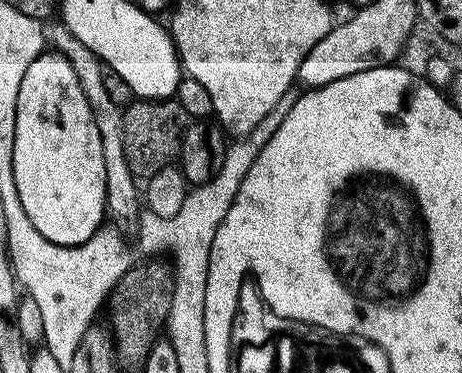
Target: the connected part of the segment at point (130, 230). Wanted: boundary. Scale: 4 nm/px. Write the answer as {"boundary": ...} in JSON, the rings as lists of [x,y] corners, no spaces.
{"boundary":[[[57,24],[51,30],[49,28],[48,42],[57,53],[66,57],[68,64],[72,64],[72,72],[76,72],[85,99],[88,100],[89,108],[92,110],[93,119],[96,120],[96,128],[99,129],[103,145],[107,217],[109,221],[111,218],[111,225],[120,234],[124,236],[135,235],[139,226],[139,216],[142,213],[142,196],[137,179],[128,168],[128,162],[124,157],[123,107],[113,103],[109,99],[108,92],[105,91],[102,62],[66,26]]]}

